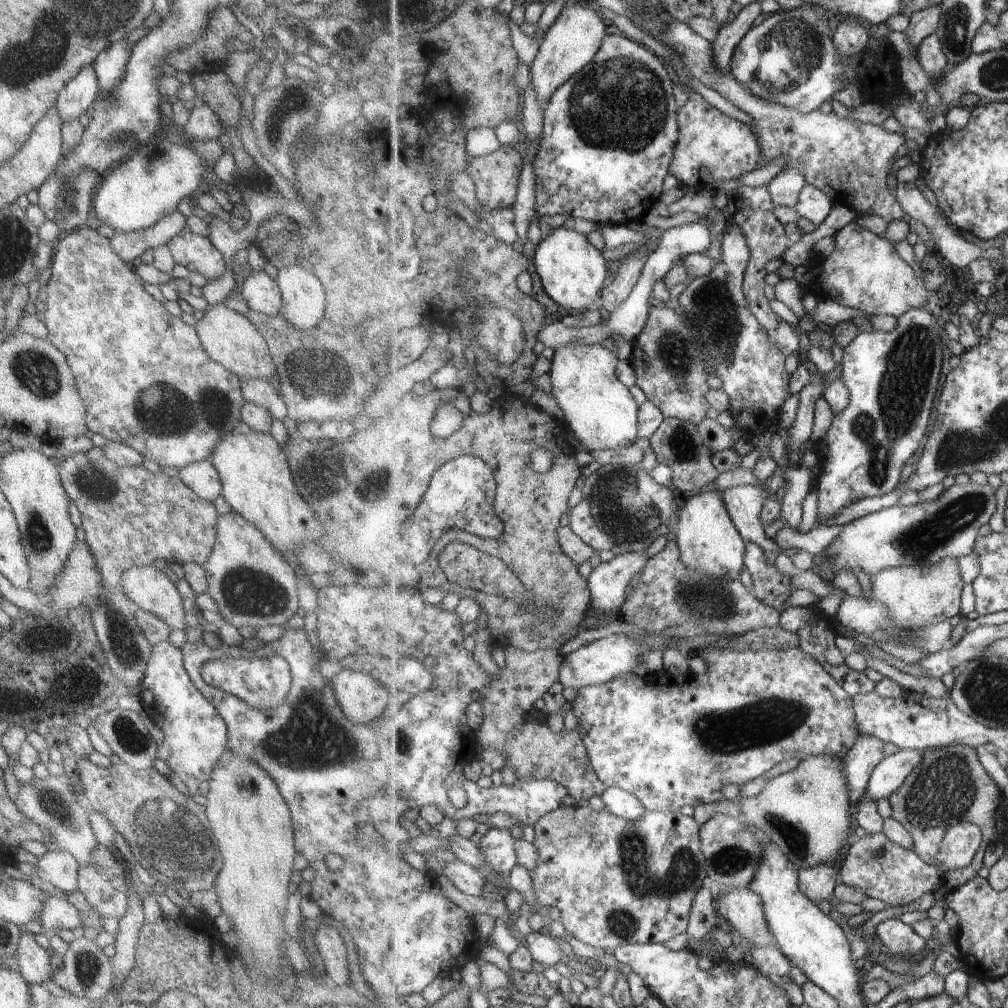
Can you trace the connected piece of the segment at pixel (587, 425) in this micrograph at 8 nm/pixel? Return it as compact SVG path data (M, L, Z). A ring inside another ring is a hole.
M569 344L556 350L551 361L549 375L552 390L565 414L564 423L569 425L588 452L629 447L639 440L639 404L618 378L618 360L616 351L610 345Z

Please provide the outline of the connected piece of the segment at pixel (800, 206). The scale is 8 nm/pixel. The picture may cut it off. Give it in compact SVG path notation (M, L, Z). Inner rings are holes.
M806 184L795 210L799 217L807 219L816 225L818 229L822 229L825 218L831 214L831 210L835 205L831 201L832 199L823 190Z

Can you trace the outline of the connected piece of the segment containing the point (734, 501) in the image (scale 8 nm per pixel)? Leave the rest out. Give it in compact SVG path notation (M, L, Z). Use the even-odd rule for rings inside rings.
M779 468L773 477L767 480L765 486L740 485L721 490L725 506L735 526L738 526L739 534L742 534L747 542L759 544L767 553L777 551L778 547L776 542L768 537L761 524L761 510L769 496L776 494L777 490L785 485L783 474L783 468Z

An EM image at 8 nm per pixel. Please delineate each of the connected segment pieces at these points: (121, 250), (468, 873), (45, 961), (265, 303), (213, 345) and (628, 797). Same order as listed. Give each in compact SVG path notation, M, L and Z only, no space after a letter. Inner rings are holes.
M174 211L147 229L127 233L117 231L108 239L108 242L111 251L122 262L134 265L145 250L166 244L177 231L182 230L184 224L185 217Z
M458 857L455 860L446 862L443 875L453 883L453 885L466 895L472 898L482 897L485 892L486 880L481 872L473 870L469 864L465 864Z
M21 929L17 950L14 954L17 972L28 986L49 981L52 976L49 964L50 956L46 950L39 948L33 942L33 938L35 935L23 932Z
M262 270L255 271L244 278L241 284L241 296L251 310L276 316L281 308L281 292L271 279Z
M222 303L208 305L203 310L203 316L196 320L194 328L207 357L225 370L229 370L231 374L235 374L239 380L253 378L268 382L267 380L275 375L275 364L271 360L265 340L243 315L229 310Z
M607 787L602 796L605 804L609 804L611 813L619 818L625 818L631 822L647 816L647 808L631 792L623 788Z

